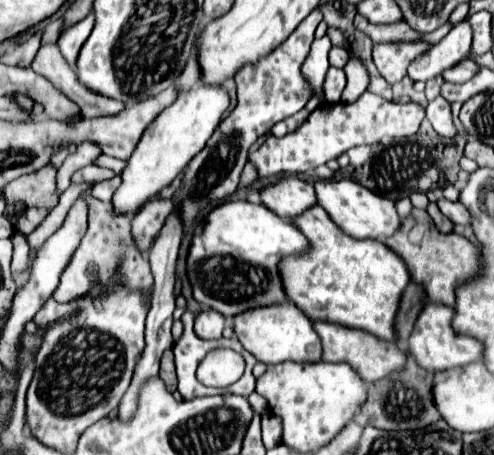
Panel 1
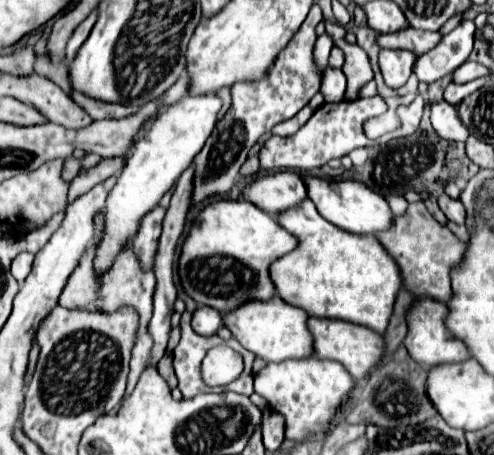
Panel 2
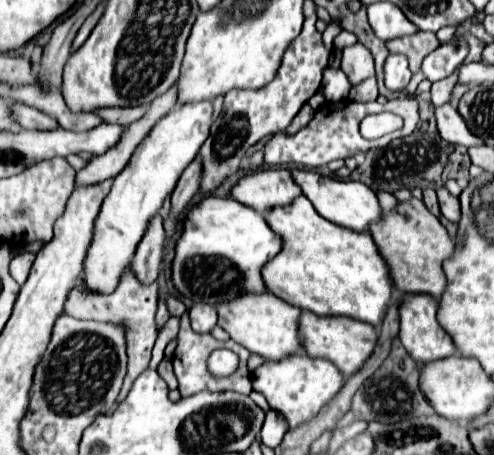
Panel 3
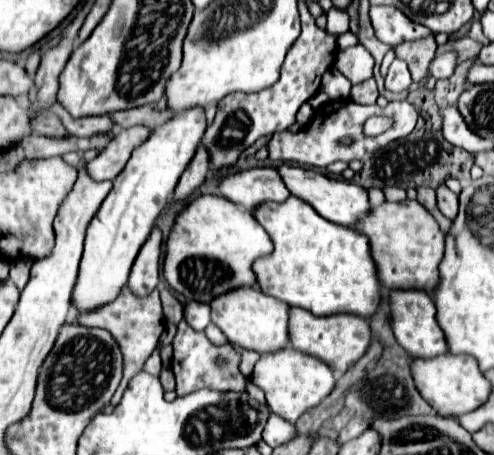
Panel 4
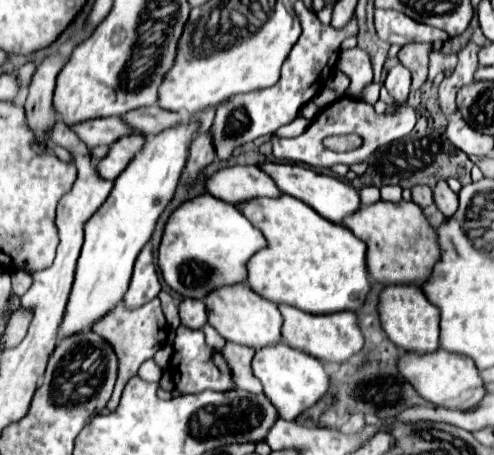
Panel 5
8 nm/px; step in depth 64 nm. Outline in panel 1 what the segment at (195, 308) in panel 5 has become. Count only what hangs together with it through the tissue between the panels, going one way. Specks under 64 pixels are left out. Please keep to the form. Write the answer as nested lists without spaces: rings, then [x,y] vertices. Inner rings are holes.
[[[212,308],[200,310],[196,314],[194,320],[194,332],[200,338],[208,338],[208,340],[216,340],[222,338],[222,330],[224,330],[224,316]]]

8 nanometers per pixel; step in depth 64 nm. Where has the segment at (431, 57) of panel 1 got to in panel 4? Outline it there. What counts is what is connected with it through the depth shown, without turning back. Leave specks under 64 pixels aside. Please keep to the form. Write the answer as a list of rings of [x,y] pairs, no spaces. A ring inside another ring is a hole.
[[[446,52],[446,54],[432,60],[430,72],[432,72],[434,78],[450,78],[452,72],[454,72],[454,66],[456,66],[456,54]]]

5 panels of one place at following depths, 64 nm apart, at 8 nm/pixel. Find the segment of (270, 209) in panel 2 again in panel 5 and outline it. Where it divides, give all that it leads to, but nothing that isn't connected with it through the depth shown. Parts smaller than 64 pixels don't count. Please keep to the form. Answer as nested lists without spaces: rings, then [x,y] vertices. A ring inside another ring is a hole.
[[[230,166],[214,172],[204,182],[204,190],[228,204],[240,204],[260,196],[280,196],[274,180],[258,166]]]

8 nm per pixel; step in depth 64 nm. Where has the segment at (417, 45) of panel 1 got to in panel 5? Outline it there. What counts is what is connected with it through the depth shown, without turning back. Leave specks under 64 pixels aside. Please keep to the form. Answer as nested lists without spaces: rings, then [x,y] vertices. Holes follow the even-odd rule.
[[[398,64],[396,68],[392,68],[384,80],[386,90],[390,92],[390,96],[394,98],[394,104],[388,108],[388,112],[396,112],[400,110],[404,104],[408,104],[408,92],[410,92],[410,72]]]

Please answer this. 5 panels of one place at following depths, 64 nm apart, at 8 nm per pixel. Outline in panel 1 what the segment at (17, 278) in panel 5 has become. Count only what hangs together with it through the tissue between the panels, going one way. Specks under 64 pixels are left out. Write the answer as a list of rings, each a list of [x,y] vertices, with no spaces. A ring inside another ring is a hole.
[[[22,232],[12,234],[14,242],[14,258],[12,258],[12,272],[22,274],[30,266],[30,248],[26,246],[26,236]]]

